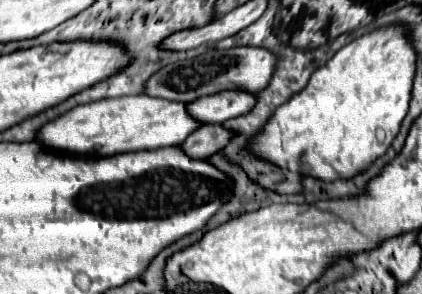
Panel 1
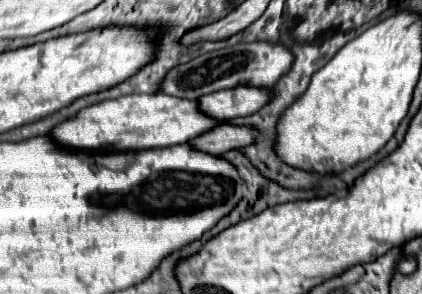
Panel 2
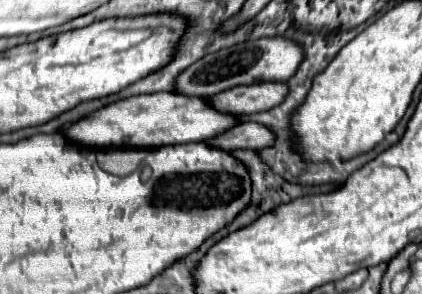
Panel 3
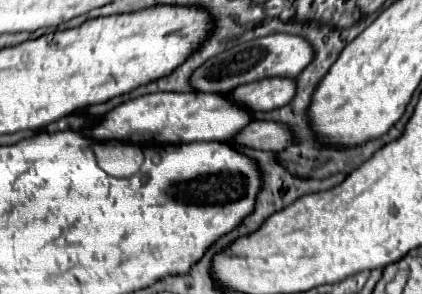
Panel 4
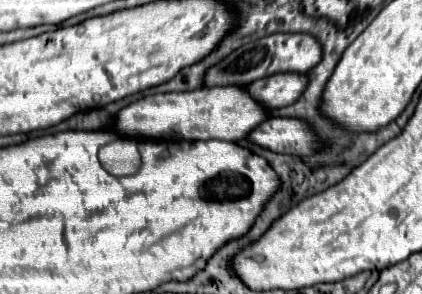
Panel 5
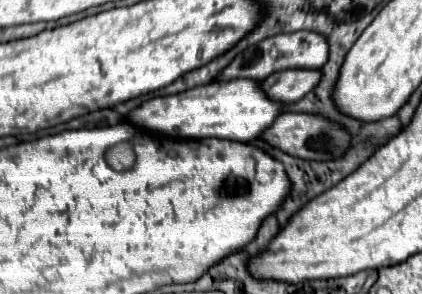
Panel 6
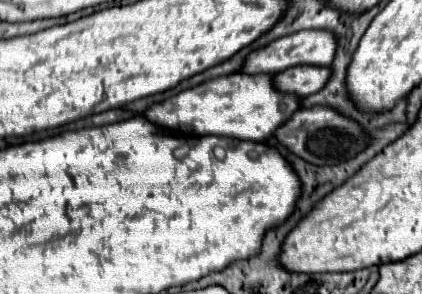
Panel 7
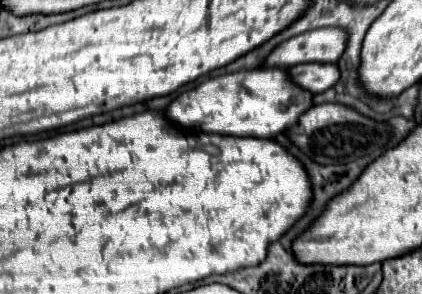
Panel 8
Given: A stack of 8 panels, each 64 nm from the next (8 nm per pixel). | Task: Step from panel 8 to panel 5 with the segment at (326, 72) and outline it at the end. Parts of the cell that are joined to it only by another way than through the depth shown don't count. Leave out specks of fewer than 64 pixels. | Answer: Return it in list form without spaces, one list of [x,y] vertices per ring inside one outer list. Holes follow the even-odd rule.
[[[280,72],[248,84],[248,92],[268,110],[294,104],[302,96],[304,88],[308,88],[308,74],[298,72]]]

